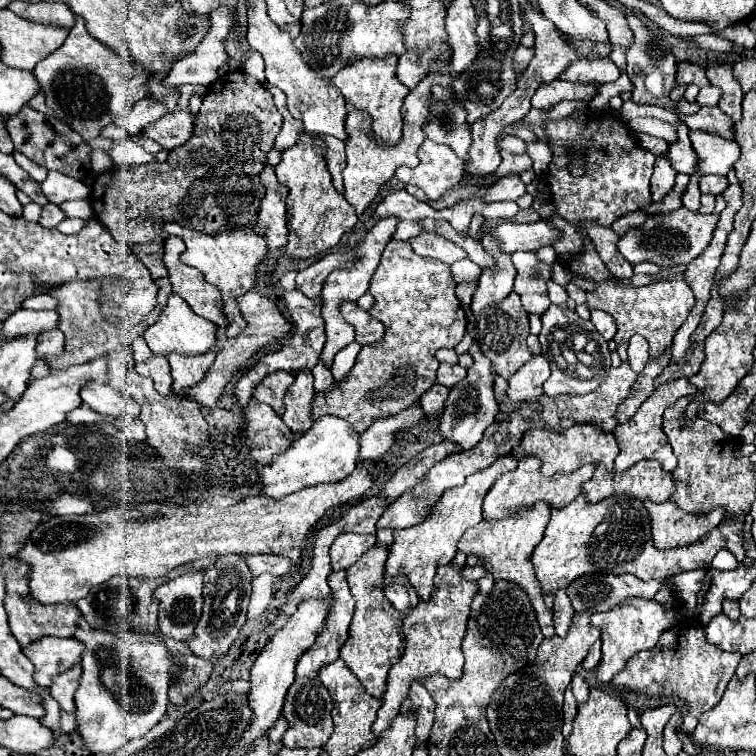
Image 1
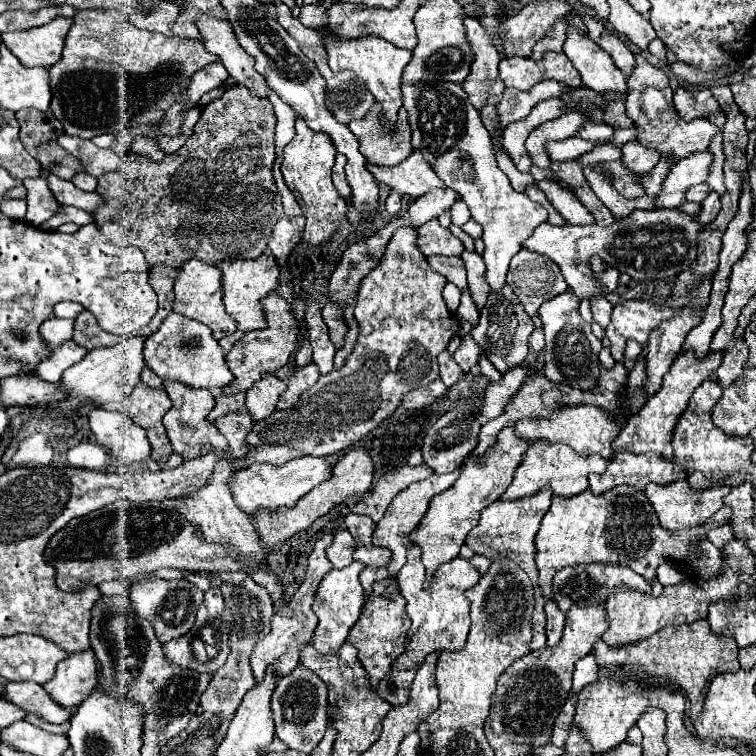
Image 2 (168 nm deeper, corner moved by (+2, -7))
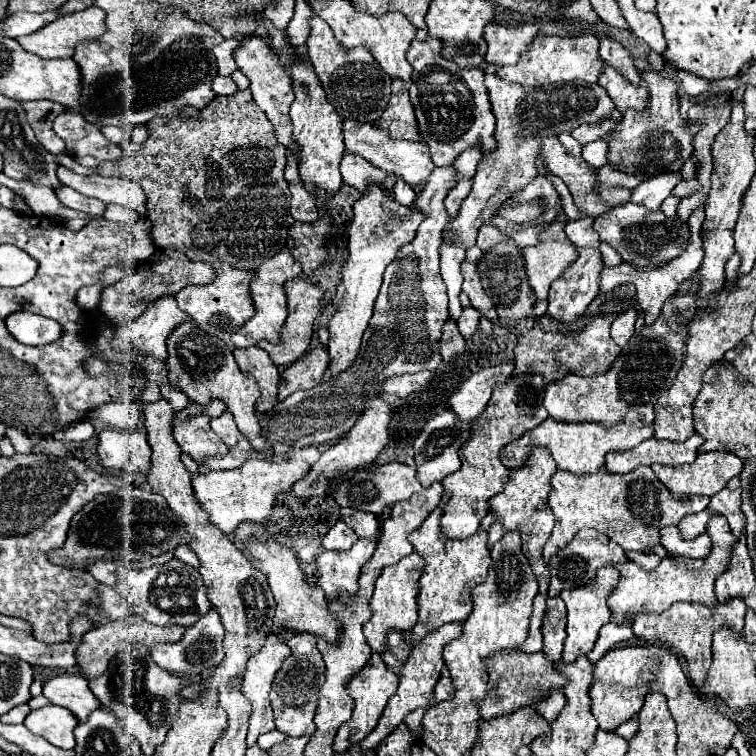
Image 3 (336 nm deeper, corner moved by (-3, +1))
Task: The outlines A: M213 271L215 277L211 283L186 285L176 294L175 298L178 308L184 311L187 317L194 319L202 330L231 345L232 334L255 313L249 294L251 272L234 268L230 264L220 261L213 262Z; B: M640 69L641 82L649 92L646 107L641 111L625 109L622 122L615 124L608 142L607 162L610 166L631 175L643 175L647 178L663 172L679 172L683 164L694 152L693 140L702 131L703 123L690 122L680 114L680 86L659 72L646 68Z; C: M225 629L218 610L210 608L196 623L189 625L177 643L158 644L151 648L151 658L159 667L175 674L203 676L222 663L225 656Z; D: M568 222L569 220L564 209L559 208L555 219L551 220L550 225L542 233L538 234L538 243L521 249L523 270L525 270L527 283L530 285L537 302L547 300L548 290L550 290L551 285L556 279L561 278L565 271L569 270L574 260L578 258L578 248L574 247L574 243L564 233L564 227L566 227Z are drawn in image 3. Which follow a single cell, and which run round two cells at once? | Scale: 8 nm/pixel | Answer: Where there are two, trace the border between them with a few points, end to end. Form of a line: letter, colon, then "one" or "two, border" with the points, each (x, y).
A: one
B: one
C: one
D: one

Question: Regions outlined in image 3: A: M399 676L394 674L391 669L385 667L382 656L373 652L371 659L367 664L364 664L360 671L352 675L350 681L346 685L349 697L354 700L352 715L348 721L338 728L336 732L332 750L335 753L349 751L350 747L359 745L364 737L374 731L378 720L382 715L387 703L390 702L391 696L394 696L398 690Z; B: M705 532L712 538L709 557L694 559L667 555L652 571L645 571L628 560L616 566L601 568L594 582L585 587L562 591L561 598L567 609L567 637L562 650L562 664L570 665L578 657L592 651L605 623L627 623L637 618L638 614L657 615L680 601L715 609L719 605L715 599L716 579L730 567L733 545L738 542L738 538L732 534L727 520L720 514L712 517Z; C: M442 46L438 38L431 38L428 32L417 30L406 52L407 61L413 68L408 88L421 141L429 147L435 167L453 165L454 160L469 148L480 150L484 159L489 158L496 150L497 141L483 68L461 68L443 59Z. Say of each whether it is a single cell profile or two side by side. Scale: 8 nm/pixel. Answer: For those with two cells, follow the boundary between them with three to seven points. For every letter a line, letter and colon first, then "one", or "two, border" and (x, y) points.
A: one
B: two, border (615, 566), (618, 572), (618, 579), (606, 599), (611, 621)
C: one

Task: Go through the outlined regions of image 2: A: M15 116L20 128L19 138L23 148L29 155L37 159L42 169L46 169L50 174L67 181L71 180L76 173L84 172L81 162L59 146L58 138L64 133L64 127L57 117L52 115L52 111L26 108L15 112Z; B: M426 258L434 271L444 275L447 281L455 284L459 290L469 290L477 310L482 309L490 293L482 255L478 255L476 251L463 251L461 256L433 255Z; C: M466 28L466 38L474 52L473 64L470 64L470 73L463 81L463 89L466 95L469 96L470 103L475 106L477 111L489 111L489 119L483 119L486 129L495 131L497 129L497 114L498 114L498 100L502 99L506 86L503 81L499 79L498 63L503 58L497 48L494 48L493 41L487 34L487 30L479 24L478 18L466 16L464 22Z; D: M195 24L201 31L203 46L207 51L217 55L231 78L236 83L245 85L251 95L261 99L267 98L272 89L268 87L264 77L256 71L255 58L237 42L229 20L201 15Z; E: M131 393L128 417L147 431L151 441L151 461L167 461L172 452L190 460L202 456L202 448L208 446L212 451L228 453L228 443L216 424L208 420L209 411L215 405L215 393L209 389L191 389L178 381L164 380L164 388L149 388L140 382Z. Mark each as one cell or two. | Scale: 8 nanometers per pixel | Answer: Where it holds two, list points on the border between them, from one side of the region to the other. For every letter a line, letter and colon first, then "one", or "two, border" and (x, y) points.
A: one
B: two, border (460, 256), (465, 267), (468, 289)
C: one
D: one
E: two, border (164, 388), (171, 406), (162, 415), (161, 422), (172, 451)

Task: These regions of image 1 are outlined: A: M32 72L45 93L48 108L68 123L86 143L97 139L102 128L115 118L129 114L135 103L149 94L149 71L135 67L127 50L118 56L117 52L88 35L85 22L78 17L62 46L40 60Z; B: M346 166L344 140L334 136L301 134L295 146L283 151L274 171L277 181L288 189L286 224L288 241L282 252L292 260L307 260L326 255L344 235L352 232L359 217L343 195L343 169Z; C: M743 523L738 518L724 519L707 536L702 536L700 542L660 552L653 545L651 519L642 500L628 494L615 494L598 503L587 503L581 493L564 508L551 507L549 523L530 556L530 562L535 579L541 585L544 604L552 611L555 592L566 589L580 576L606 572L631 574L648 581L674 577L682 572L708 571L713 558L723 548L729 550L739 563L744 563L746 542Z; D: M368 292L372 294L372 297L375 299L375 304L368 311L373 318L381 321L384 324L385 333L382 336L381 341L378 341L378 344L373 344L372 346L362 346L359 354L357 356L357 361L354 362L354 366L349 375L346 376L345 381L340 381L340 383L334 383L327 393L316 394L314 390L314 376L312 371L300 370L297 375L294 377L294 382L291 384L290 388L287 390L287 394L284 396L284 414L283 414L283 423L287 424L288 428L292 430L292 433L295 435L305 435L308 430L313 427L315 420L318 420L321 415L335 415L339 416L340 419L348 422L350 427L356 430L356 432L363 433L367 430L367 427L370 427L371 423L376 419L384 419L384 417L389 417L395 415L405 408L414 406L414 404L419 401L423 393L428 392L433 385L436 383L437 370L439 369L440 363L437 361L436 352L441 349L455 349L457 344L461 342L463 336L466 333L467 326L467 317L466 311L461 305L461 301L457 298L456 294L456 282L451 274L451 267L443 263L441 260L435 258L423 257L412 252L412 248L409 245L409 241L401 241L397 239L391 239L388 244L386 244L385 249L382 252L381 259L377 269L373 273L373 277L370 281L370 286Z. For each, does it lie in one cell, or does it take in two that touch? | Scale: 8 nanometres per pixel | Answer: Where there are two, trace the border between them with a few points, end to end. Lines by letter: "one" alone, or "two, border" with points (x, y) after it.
A: one
B: two, border (313, 136), (323, 145), (323, 158), (331, 178), (331, 183), (341, 193)
C: one
D: two, border (317, 394), (311, 401), (311, 417), (314, 420)

